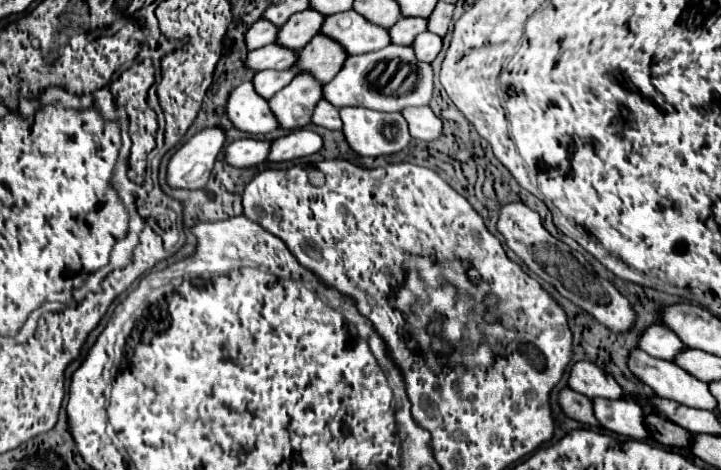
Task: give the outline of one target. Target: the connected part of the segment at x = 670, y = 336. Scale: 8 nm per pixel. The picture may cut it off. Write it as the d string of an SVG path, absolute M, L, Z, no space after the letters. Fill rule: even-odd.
M651 325L641 333L637 347L643 349L645 353L649 353L651 357L671 361L675 357L675 353L679 353L685 345L681 343L679 337L675 337L675 333L671 333L663 325Z

